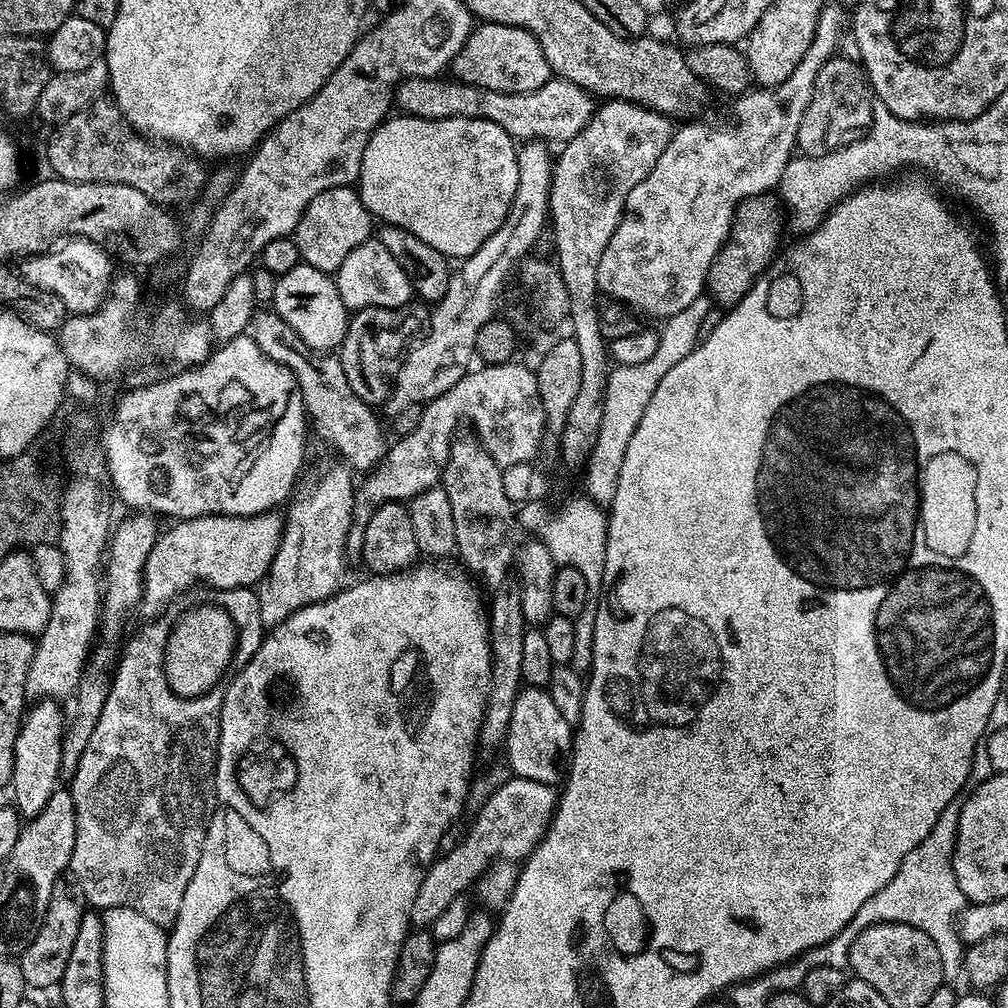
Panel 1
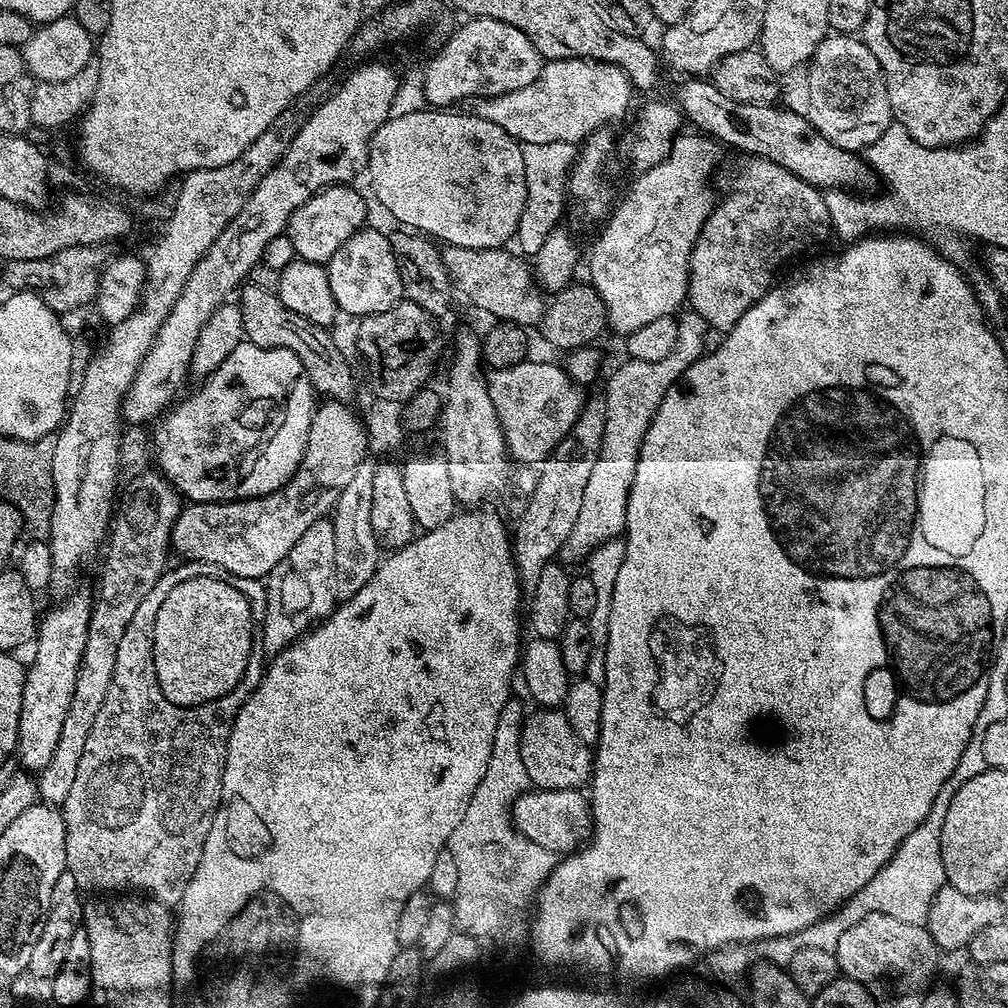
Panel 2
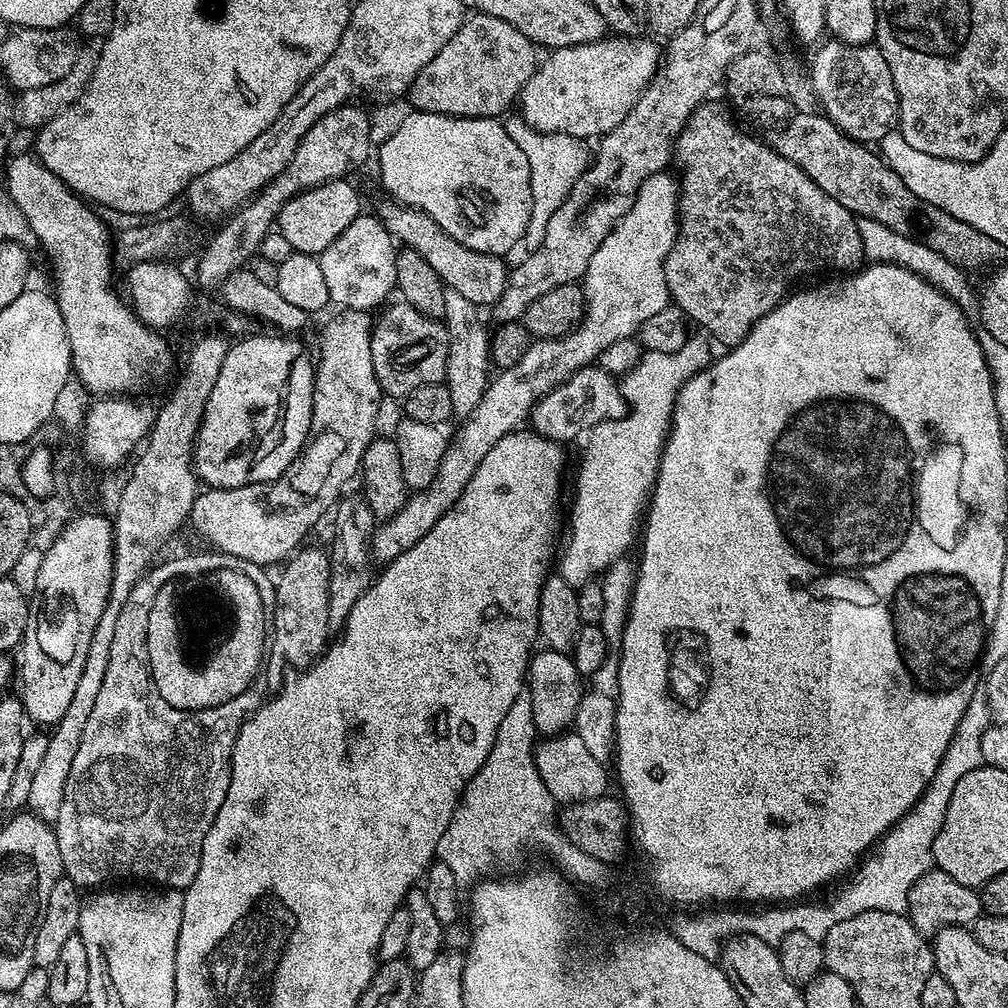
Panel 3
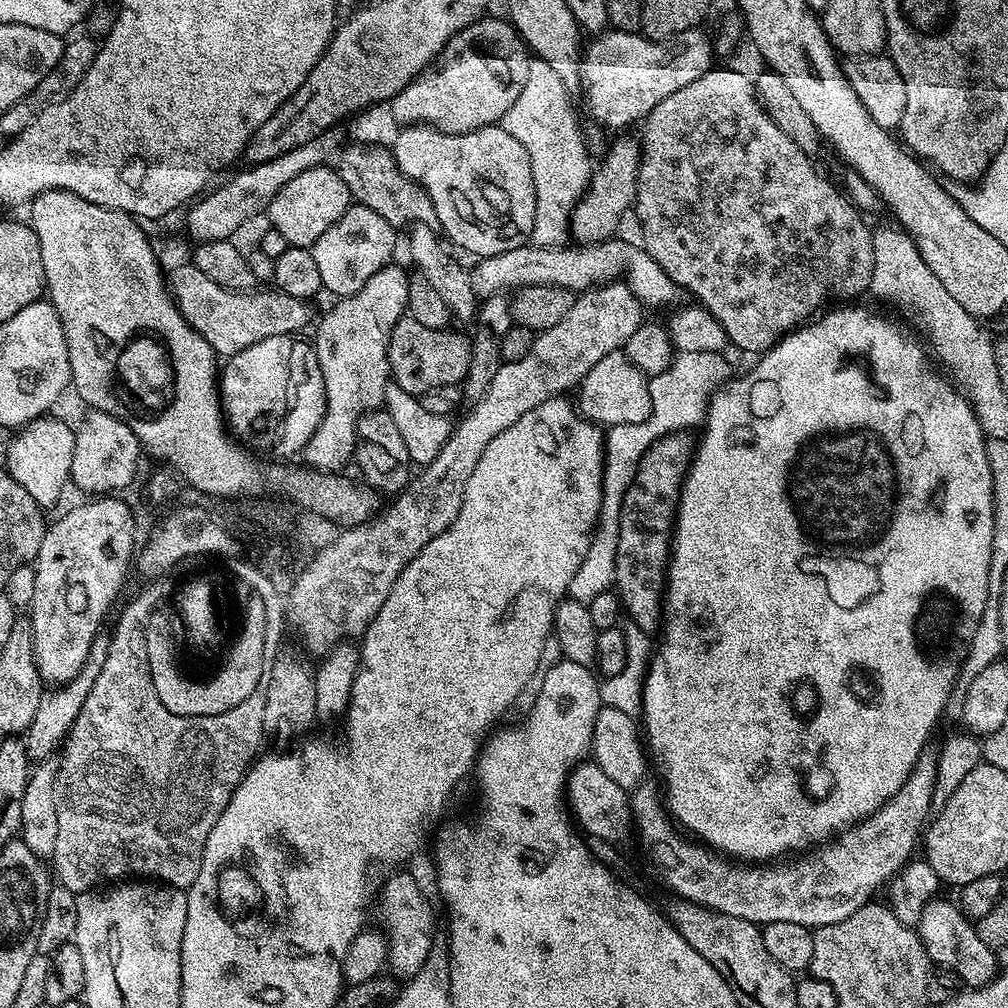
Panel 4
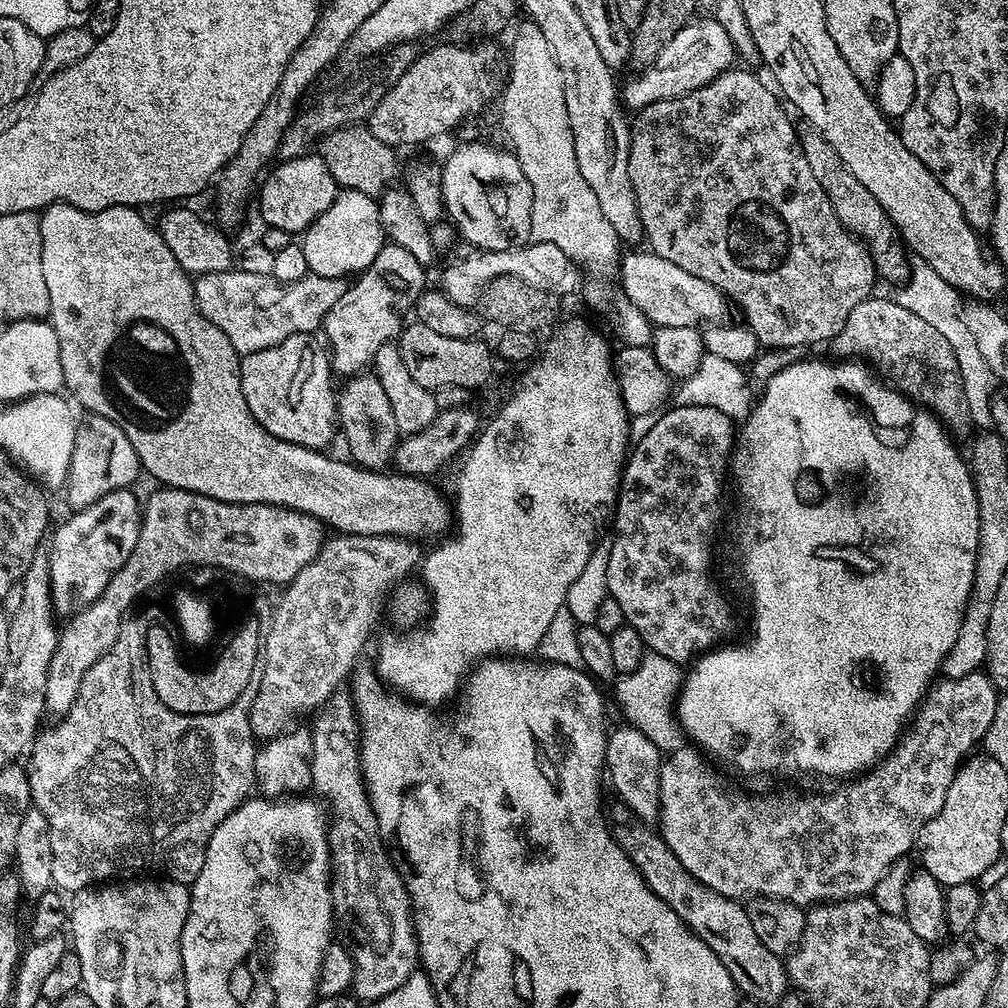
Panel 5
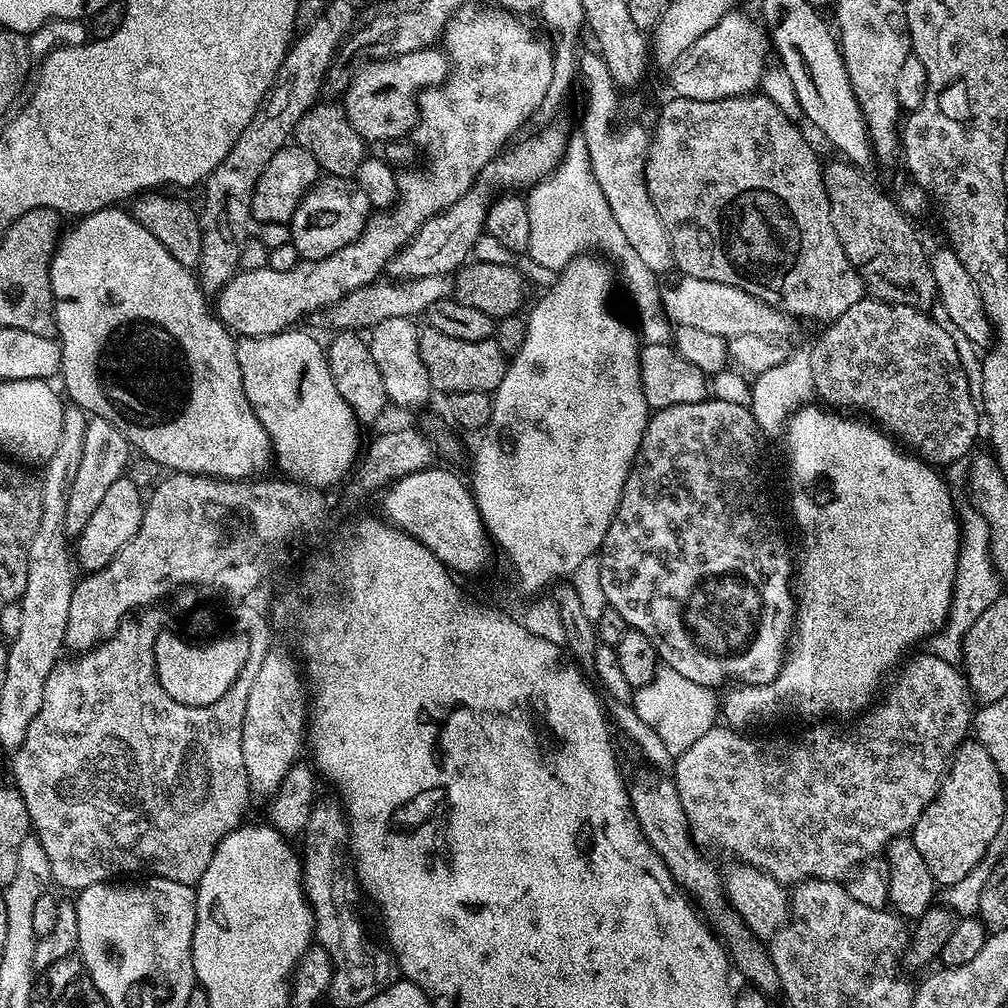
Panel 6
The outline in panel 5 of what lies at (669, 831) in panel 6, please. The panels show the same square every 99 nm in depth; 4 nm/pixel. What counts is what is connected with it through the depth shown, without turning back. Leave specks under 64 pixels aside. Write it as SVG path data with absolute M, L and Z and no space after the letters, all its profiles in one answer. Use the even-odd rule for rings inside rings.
M631 726L612 728L608 733L608 745L604 755L606 776L612 779L612 788L617 792L619 803L628 807L631 815L639 820L652 822L660 814L660 766L662 751L650 742L641 730Z

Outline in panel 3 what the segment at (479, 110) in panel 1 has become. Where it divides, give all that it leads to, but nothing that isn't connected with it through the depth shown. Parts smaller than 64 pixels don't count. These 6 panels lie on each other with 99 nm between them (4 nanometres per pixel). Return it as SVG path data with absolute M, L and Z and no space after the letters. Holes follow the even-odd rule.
M608 34L603 40L549 51L520 92L519 115L539 132L561 132L581 138L604 136L630 114L648 83L656 77L662 48L648 39Z

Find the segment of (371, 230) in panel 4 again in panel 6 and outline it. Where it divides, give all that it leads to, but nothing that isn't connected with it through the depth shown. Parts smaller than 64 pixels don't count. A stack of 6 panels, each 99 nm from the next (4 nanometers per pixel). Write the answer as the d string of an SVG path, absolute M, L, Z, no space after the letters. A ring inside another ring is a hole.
M325 175L302 198L291 218L292 243L302 260L321 260L354 242L368 225L370 205L355 179Z

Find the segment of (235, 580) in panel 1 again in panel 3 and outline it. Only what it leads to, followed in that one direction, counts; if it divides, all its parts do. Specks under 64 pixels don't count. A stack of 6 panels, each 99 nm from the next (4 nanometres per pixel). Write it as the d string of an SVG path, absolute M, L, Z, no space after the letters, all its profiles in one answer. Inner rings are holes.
M344 310L339 314L341 316L334 317L320 336L320 360L318 356L312 385L312 426L306 446L301 448L287 470L276 480L237 488L208 488L197 495L190 524L196 527L196 532L202 539L212 543L209 545L213 549L257 566L276 563L279 565L287 561L305 543L304 535L327 512L329 515L335 509L348 479L355 472L357 475L361 471L366 450L378 432L376 419L382 414L382 393L378 378L374 374L372 357L374 320L368 312Z

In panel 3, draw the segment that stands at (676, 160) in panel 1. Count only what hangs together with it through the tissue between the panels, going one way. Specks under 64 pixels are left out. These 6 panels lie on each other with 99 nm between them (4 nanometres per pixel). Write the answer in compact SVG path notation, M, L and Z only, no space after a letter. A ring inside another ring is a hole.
M667 171L656 172L636 195L634 206L625 214L607 238L594 250L590 266L584 271L582 287L586 301L584 319L573 332L553 340L533 339L530 350L516 365L499 369L491 377L482 396L482 402L463 419L456 437L451 437L446 454L434 476L434 482L411 493L398 514L383 521L372 533L372 555L377 561L391 562L414 542L422 542L430 530L460 500L474 470L490 454L494 442L517 431L529 419L532 409L541 398L566 382L574 373L596 362L608 346L619 339L635 337L646 318L669 307L668 283L664 263L678 235L680 198L678 184L668 177Z

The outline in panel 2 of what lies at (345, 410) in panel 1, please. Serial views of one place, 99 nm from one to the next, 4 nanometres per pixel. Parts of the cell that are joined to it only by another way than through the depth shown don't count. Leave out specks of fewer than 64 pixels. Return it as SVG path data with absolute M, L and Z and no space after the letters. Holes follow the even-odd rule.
M245 283L238 292L238 303L242 310L244 334L249 344L257 344L263 348L285 348L294 350L304 367L304 373L310 378L313 393L320 392L332 402L346 402L352 394L352 368L344 361L338 345L323 324L315 324L302 314L296 314L280 301L279 295L270 290L262 290L262 286Z

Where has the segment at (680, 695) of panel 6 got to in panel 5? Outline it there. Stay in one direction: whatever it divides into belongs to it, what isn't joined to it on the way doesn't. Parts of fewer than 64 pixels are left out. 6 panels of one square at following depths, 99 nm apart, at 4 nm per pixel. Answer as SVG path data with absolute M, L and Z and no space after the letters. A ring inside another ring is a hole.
M645 651L638 669L621 677L615 683L616 702L631 727L641 730L650 742L654 742L662 752L676 751L684 742L683 729L675 713L675 701L679 695L683 675L679 665L657 652Z

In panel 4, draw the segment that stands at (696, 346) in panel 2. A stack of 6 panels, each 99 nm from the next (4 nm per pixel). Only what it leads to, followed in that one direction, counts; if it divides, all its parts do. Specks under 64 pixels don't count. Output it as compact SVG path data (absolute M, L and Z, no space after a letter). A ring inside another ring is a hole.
M724 352L679 353L668 369L649 379L648 389L652 403L650 418L646 418L646 422L641 424L613 424L607 429L600 521L596 523L596 530L592 533L590 550L586 550L586 558L582 558L578 574L574 574L574 579L570 581L568 596L571 599L588 605L591 600L598 598L598 594L609 591L615 585L622 498L626 498L626 490L630 490L640 459L654 441L669 436L672 432L691 429L691 424L699 425L703 421L708 410L708 401L733 375L726 357Z

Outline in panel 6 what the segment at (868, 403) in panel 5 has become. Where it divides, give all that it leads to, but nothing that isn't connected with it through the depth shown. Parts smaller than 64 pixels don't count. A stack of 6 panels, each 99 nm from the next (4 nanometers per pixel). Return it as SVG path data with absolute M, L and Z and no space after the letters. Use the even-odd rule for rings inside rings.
M812 402L805 403L803 408L792 412L786 423L786 430L788 430L788 504L792 507L792 520L796 523L797 530L800 531L798 579L794 584L794 596L798 601L794 608L794 631L790 636L790 647L787 649L784 665L780 667L780 673L769 684L732 686L727 689L729 692L722 696L723 723L737 730L747 729L747 724L776 720L779 716L848 716L851 712L863 713L873 703L874 697L881 691L885 681L893 675L894 670L901 667L902 661L913 651L911 648L919 640L927 641L935 636L944 627L952 605L952 591L960 553L960 520L956 517L956 501L952 499L948 480L940 477L936 473L939 471L932 464L901 447L884 428L852 414L841 414L839 411L829 410L824 406L815 408L813 404Z

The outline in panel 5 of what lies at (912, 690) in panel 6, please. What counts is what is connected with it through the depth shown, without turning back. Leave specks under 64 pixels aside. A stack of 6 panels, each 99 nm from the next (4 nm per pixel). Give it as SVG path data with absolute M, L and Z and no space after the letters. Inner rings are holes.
M983 671L974 674L966 674L966 678L961 680L950 680L940 678L933 683L928 690L928 695L924 697L916 715L912 717L910 723L905 727L904 734L892 752L884 757L874 768L869 768L867 773L859 778L849 779L841 786L837 792L832 792L829 796L784 796L781 800L751 800L748 796L735 796L732 792L727 792L722 785L716 784L716 776L708 769L708 764L703 760L695 747L681 746L676 751L669 751L663 757L660 766L660 814L658 817L658 831L663 836L666 846L670 846L672 853L686 866L688 873L698 882L710 886L710 890L716 890L731 900L743 901L745 898L759 898L769 896L775 900L785 900L791 904L801 906L824 906L829 902L839 902L842 900L854 900L867 897L875 893L878 882L886 875L899 860L905 859L908 851L917 847L920 839L920 831L942 810L942 802L946 802L946 790L950 790L950 782L954 782L956 769L960 767L962 761L973 751L972 748L983 741L986 730L990 730L990 722L994 722L994 710L998 699L998 689L992 683L992 679Z

